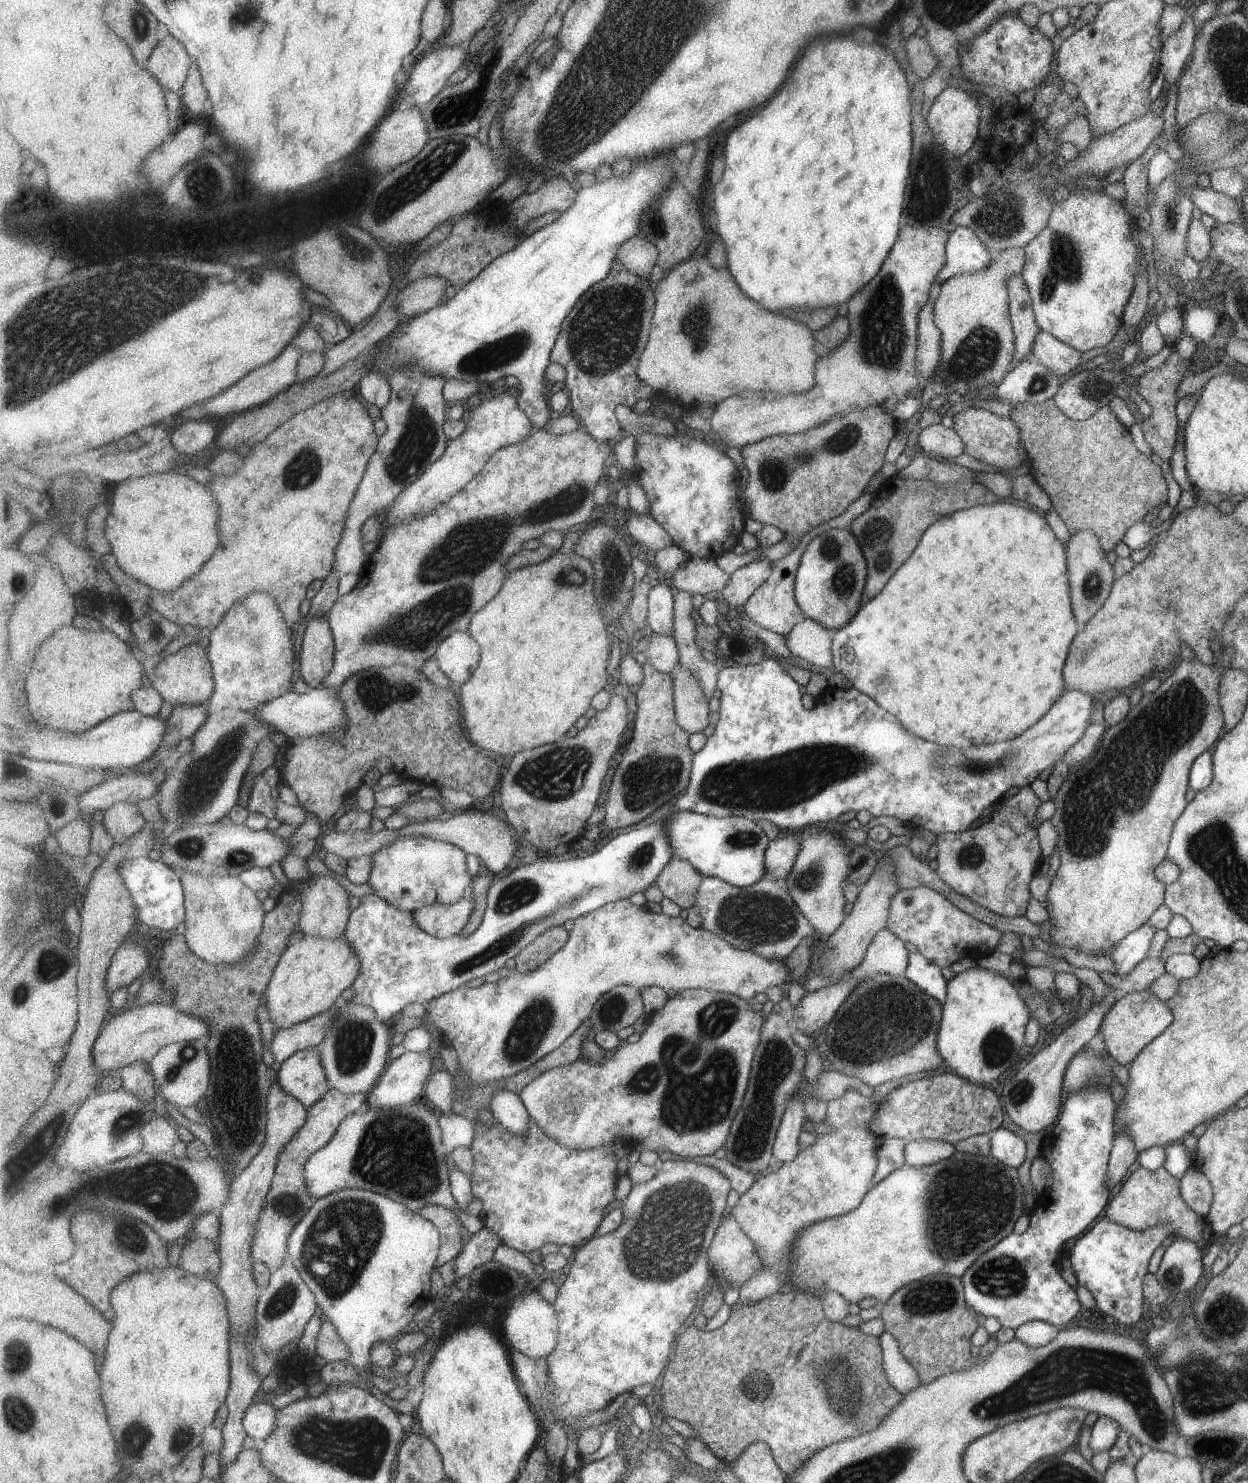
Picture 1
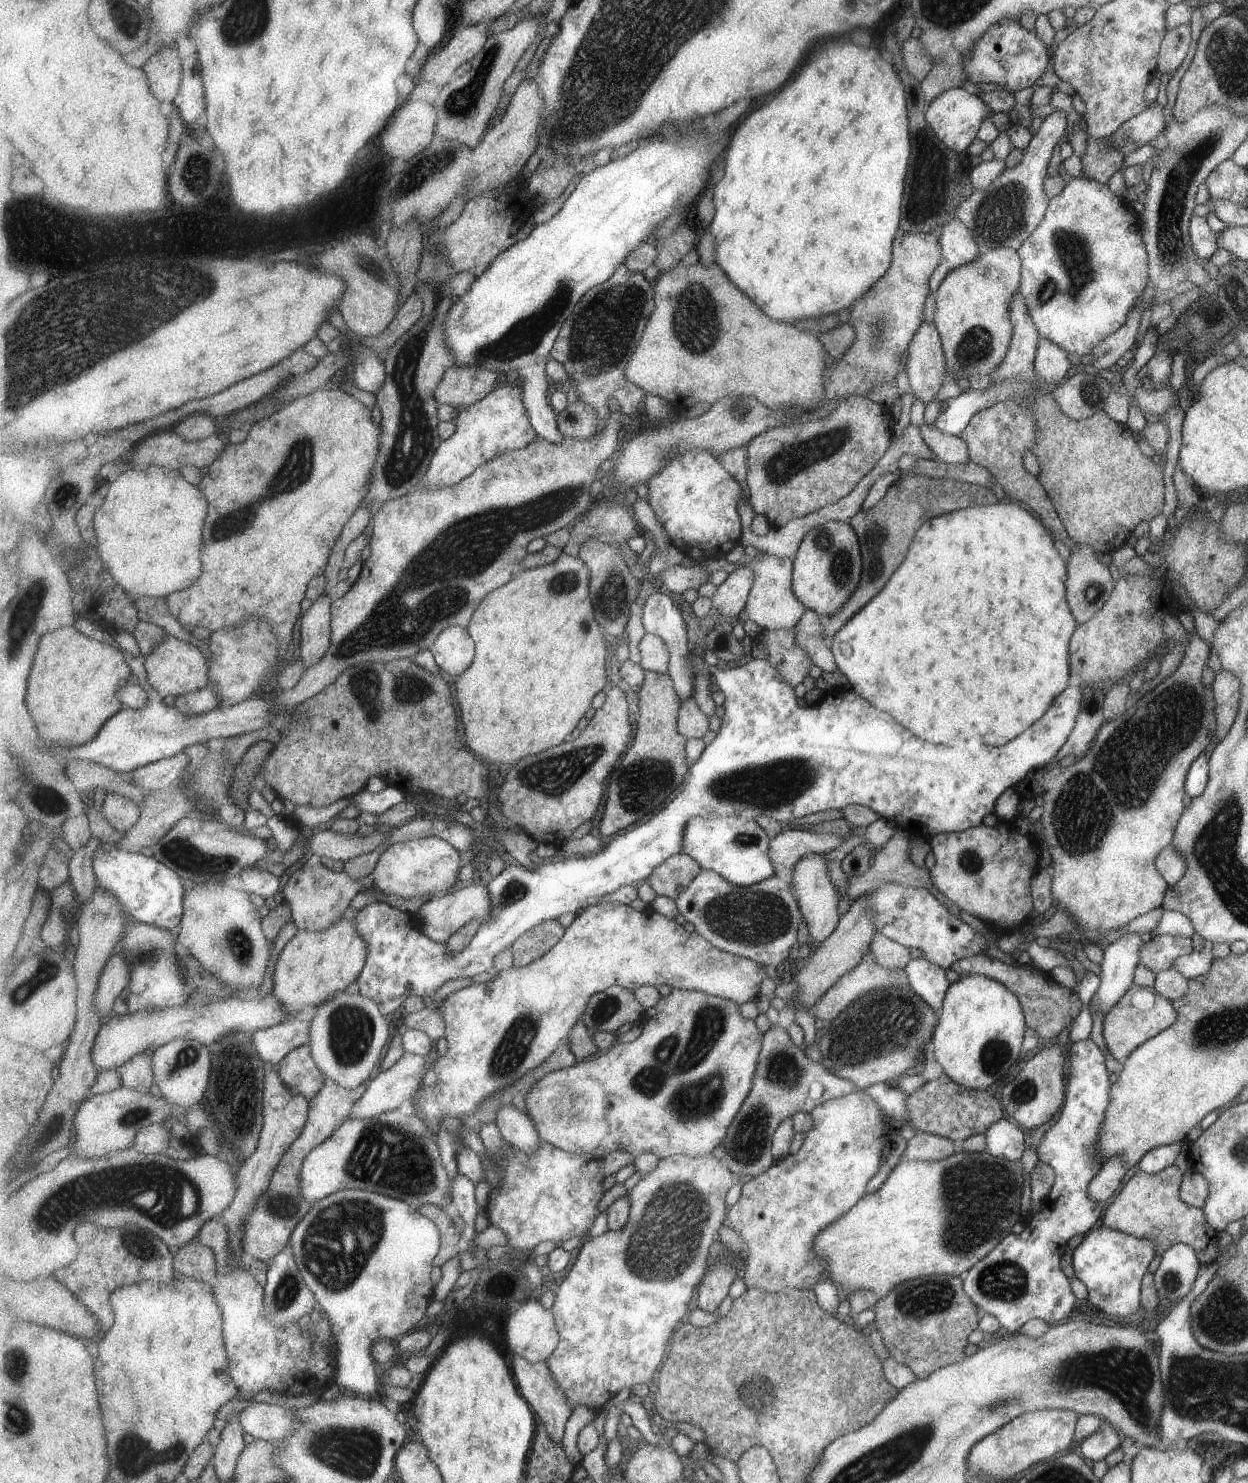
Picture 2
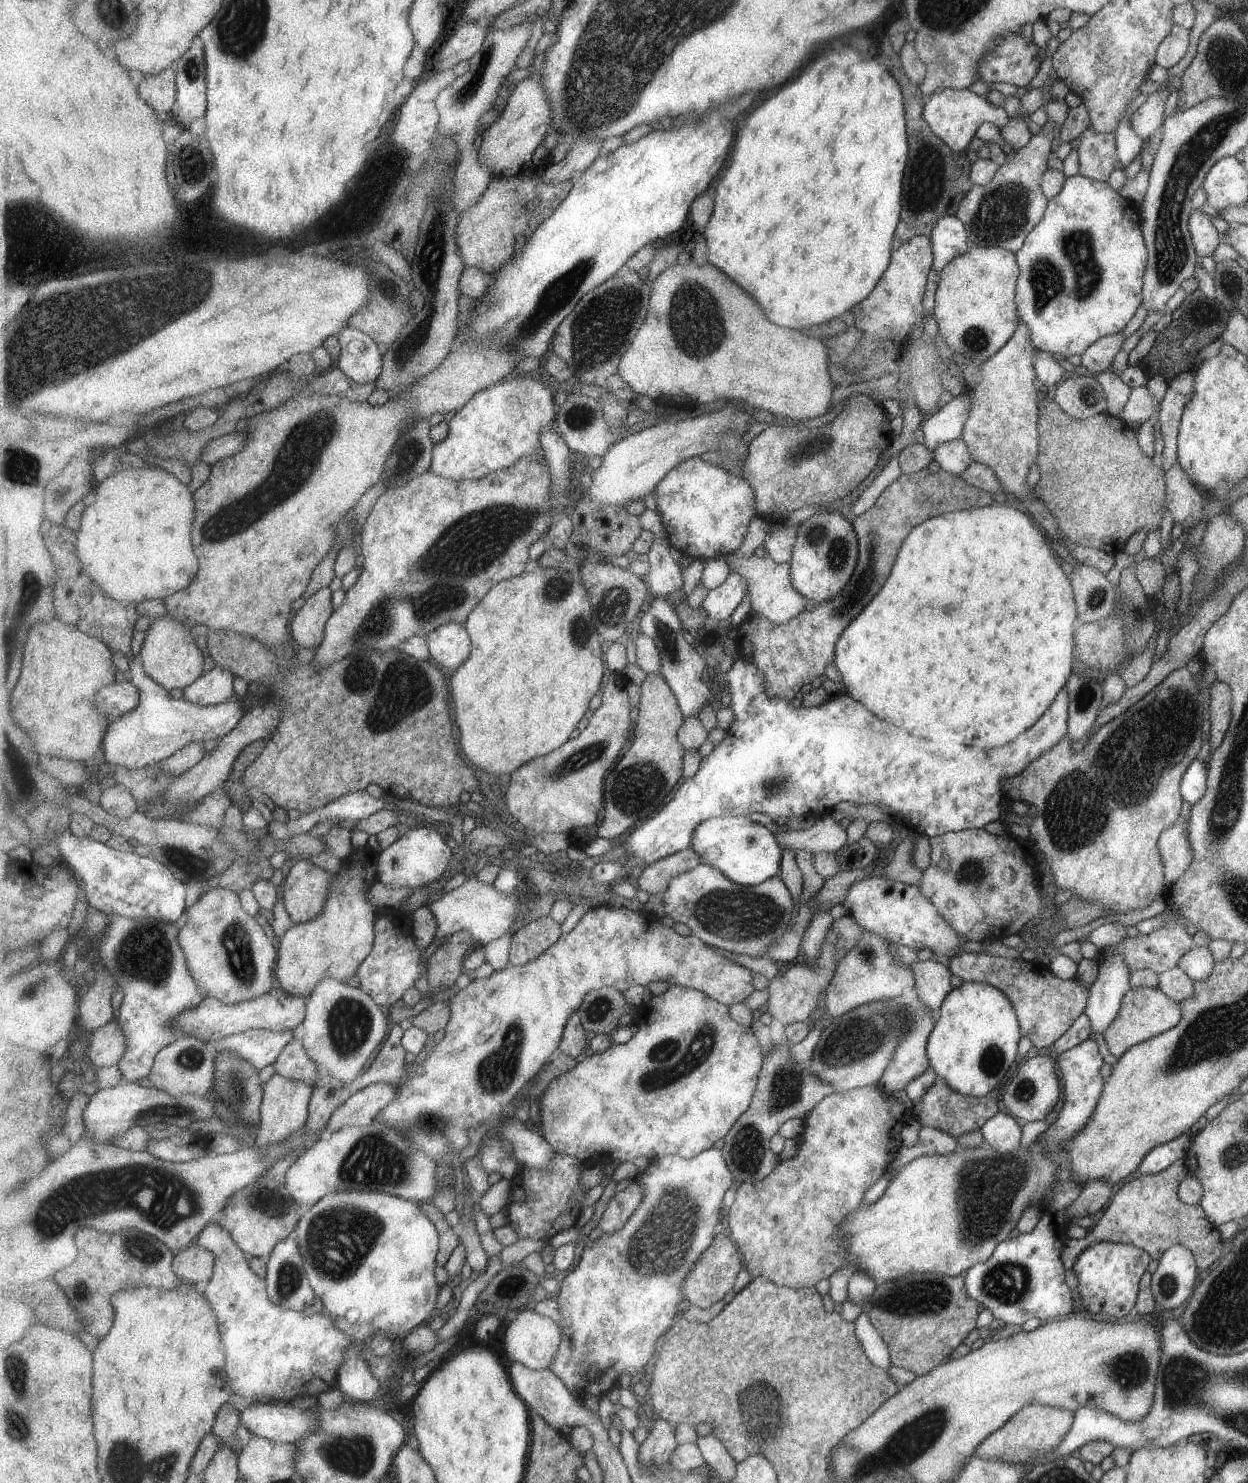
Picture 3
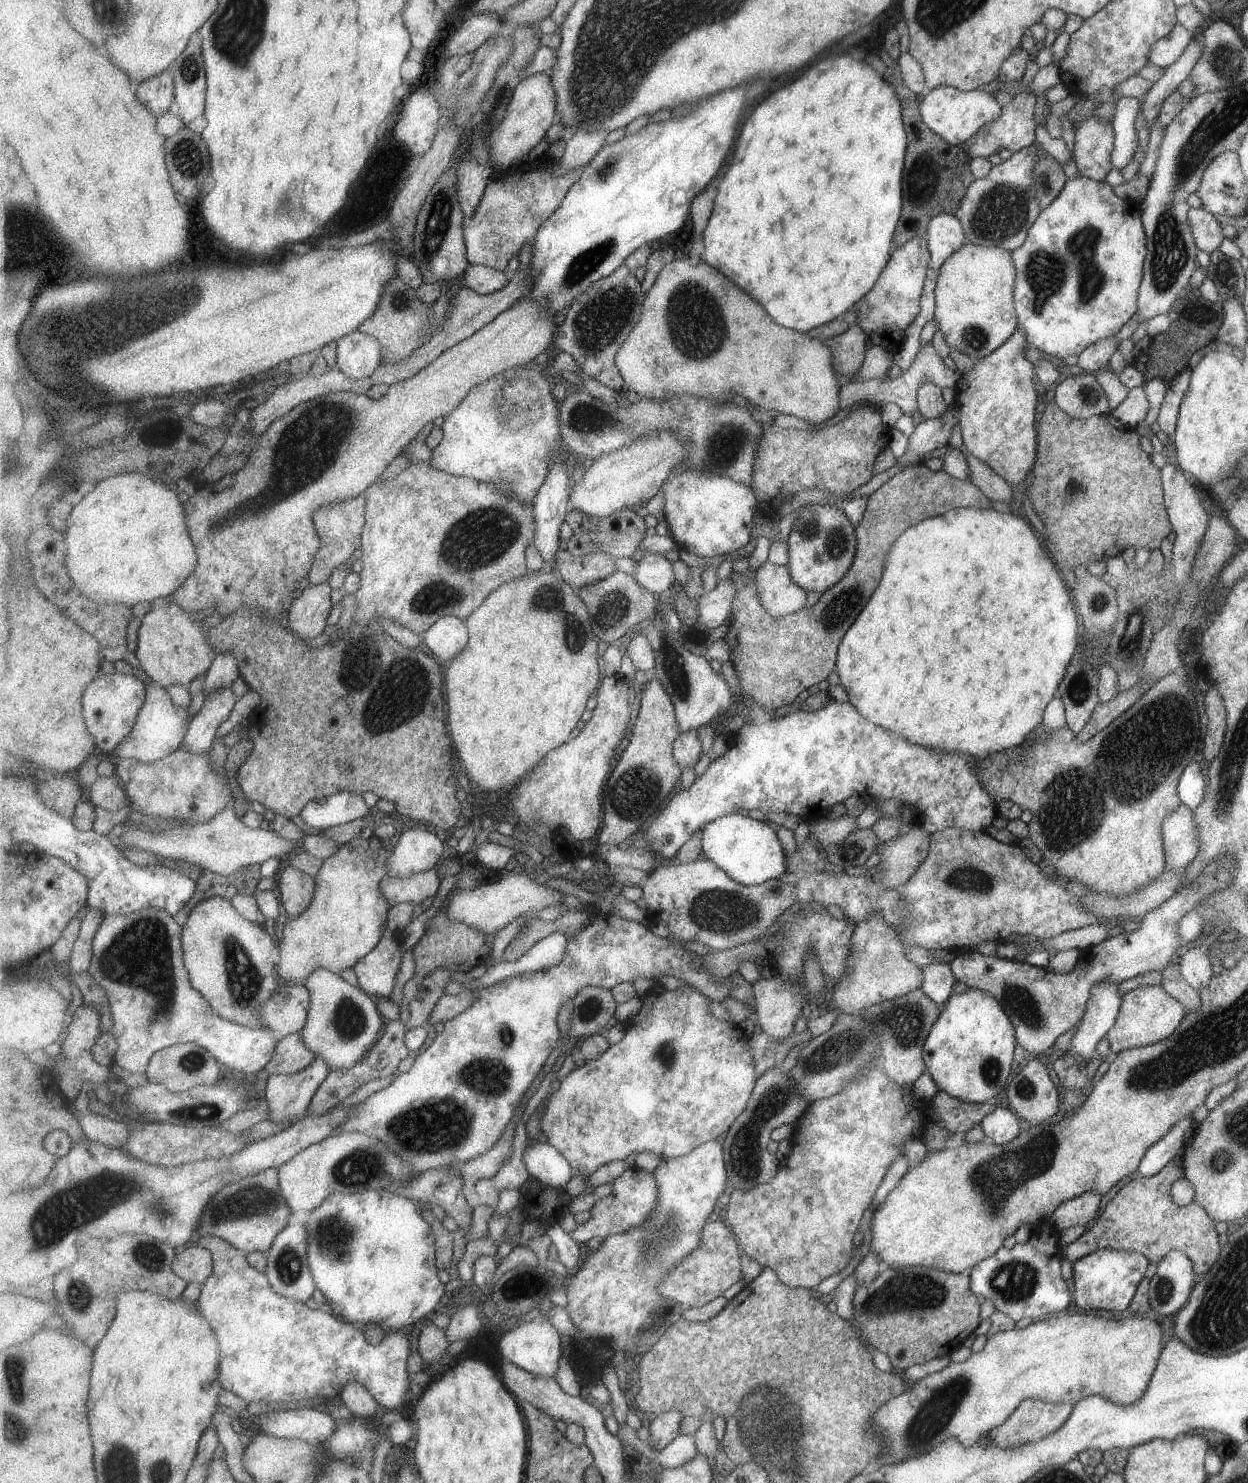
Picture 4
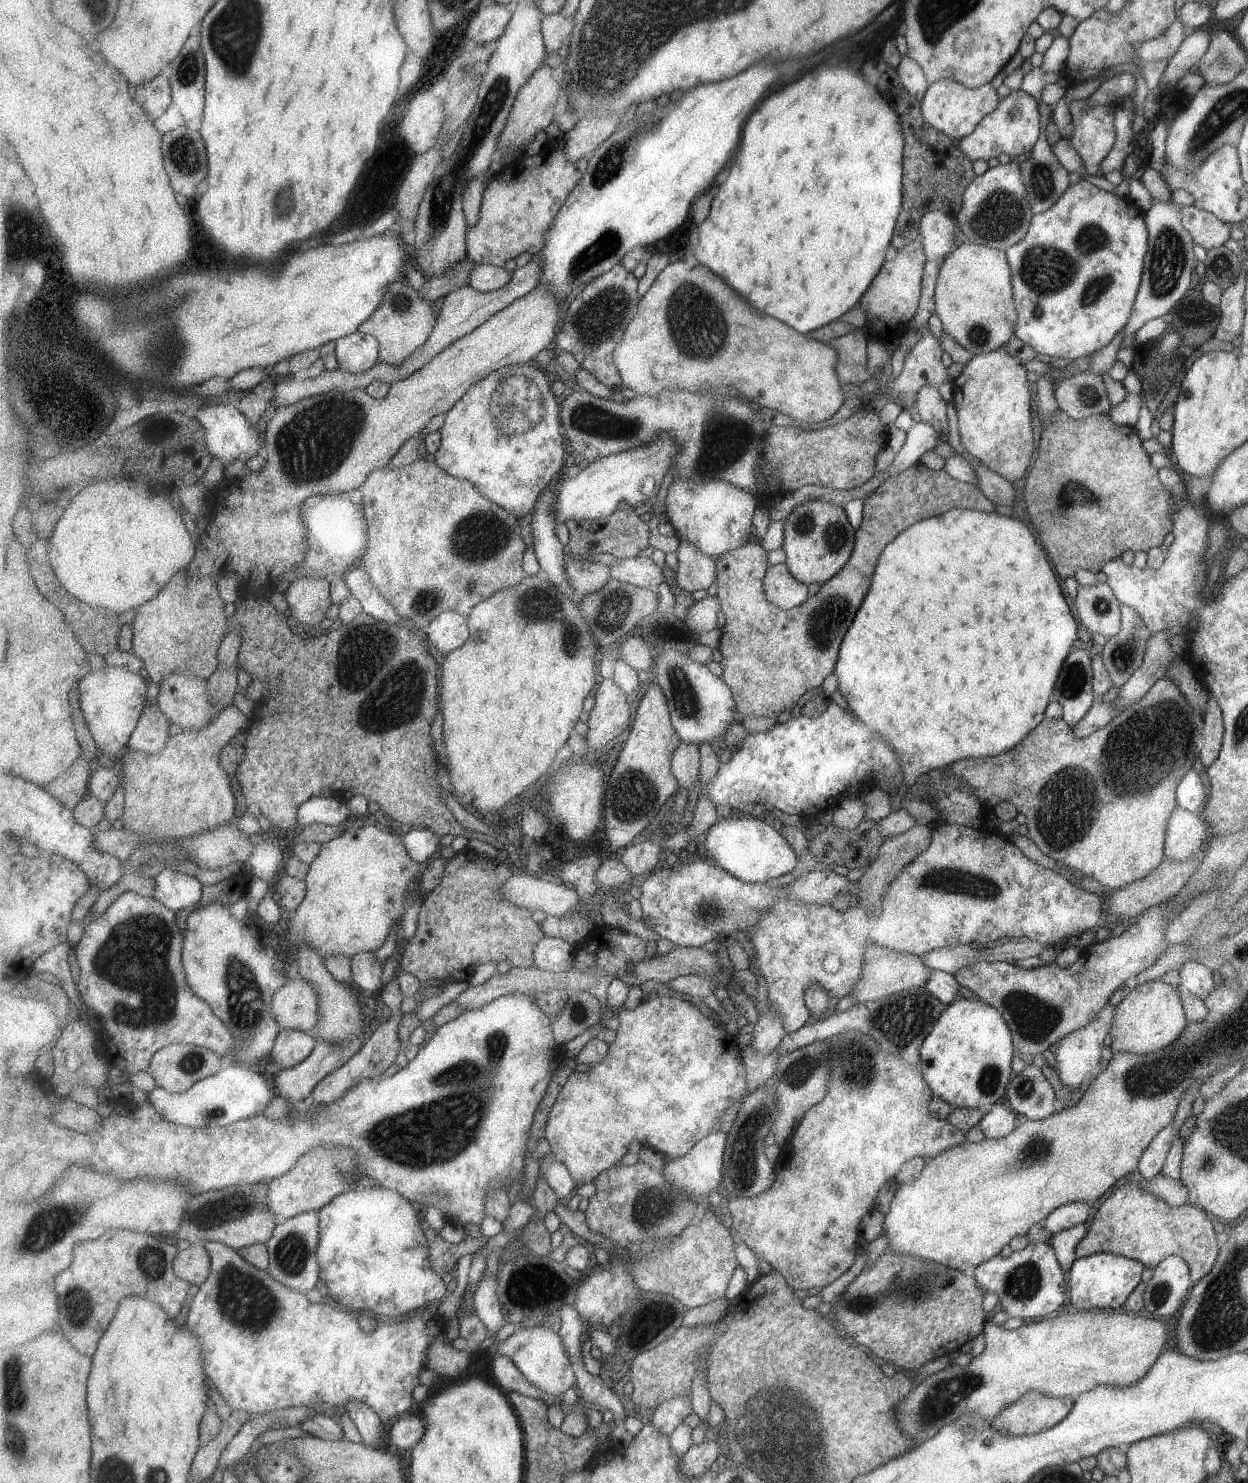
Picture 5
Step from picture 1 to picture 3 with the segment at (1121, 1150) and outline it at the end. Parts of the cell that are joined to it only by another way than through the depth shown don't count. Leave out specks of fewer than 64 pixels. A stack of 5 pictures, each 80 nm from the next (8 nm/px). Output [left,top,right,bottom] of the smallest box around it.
[1066,1178,1111,1218]

